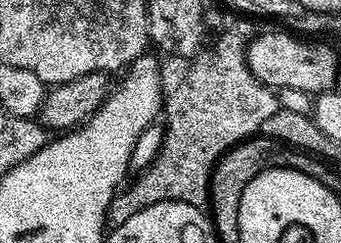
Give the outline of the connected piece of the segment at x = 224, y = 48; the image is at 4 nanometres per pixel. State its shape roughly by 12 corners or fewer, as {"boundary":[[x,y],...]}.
{"boundary":[[230,28],[166,100],[164,145],[113,197],[207,209],[217,160],[281,108]]}

